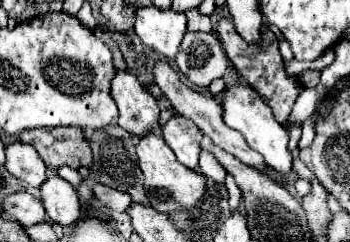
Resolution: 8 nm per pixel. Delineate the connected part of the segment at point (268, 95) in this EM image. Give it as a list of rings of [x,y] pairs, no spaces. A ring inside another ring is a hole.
[[[221,19],[217,23],[217,37],[227,53],[227,57],[231,59],[231,63],[235,65],[235,69],[239,71],[241,79],[247,81],[263,99],[265,103],[273,109],[273,115],[275,119],[285,125],[291,109],[293,109],[293,103],[295,99],[299,97],[299,93],[305,89],[303,83],[299,79],[293,79],[285,73],[285,67],[283,67],[283,59],[281,59],[281,53],[277,49],[277,37],[273,35],[271,29],[263,27],[263,43],[261,45],[249,45],[247,41],[241,39],[241,35],[235,31],[233,23],[229,19]]]

